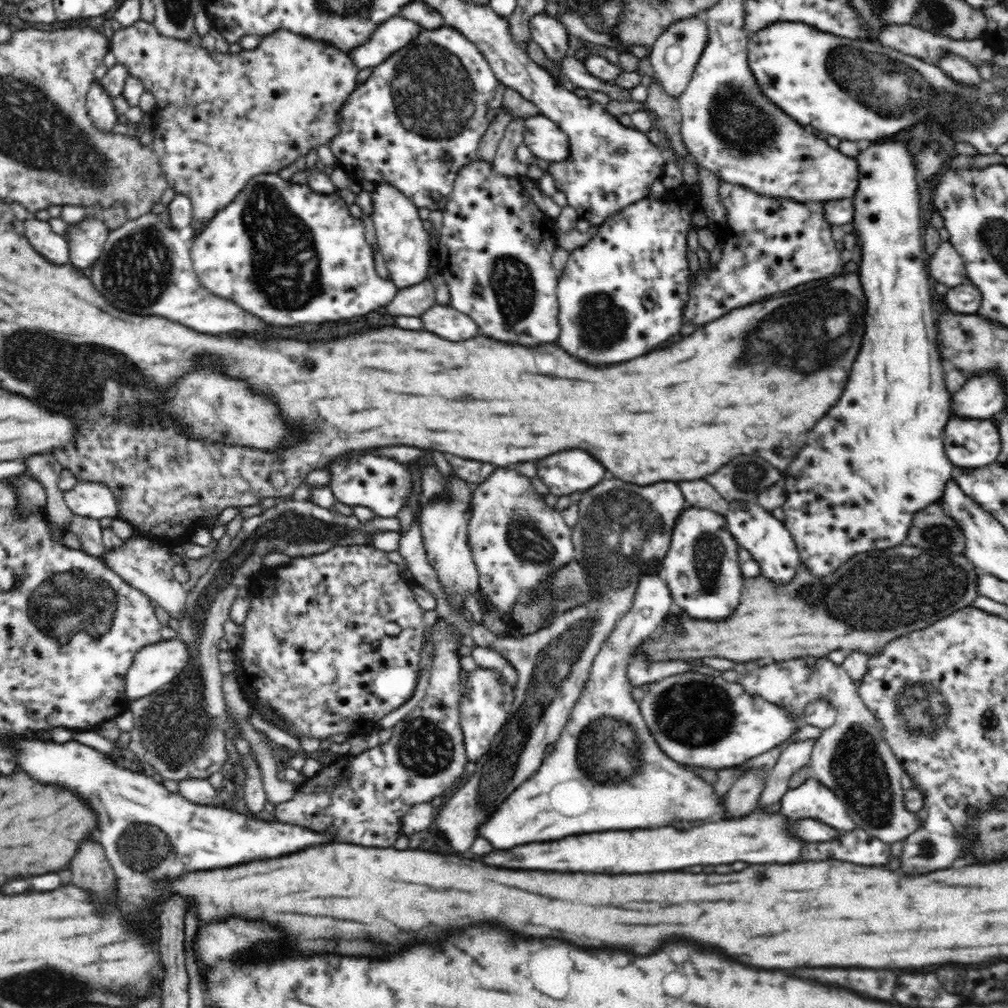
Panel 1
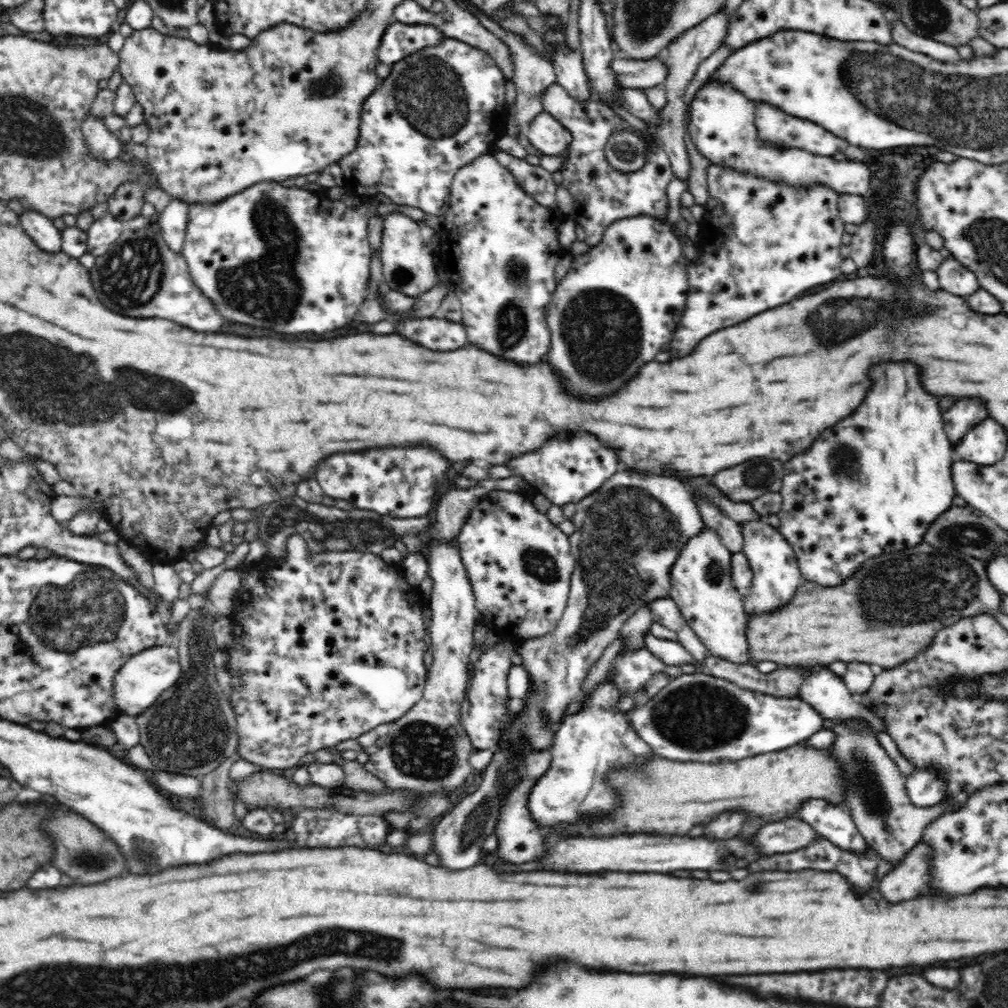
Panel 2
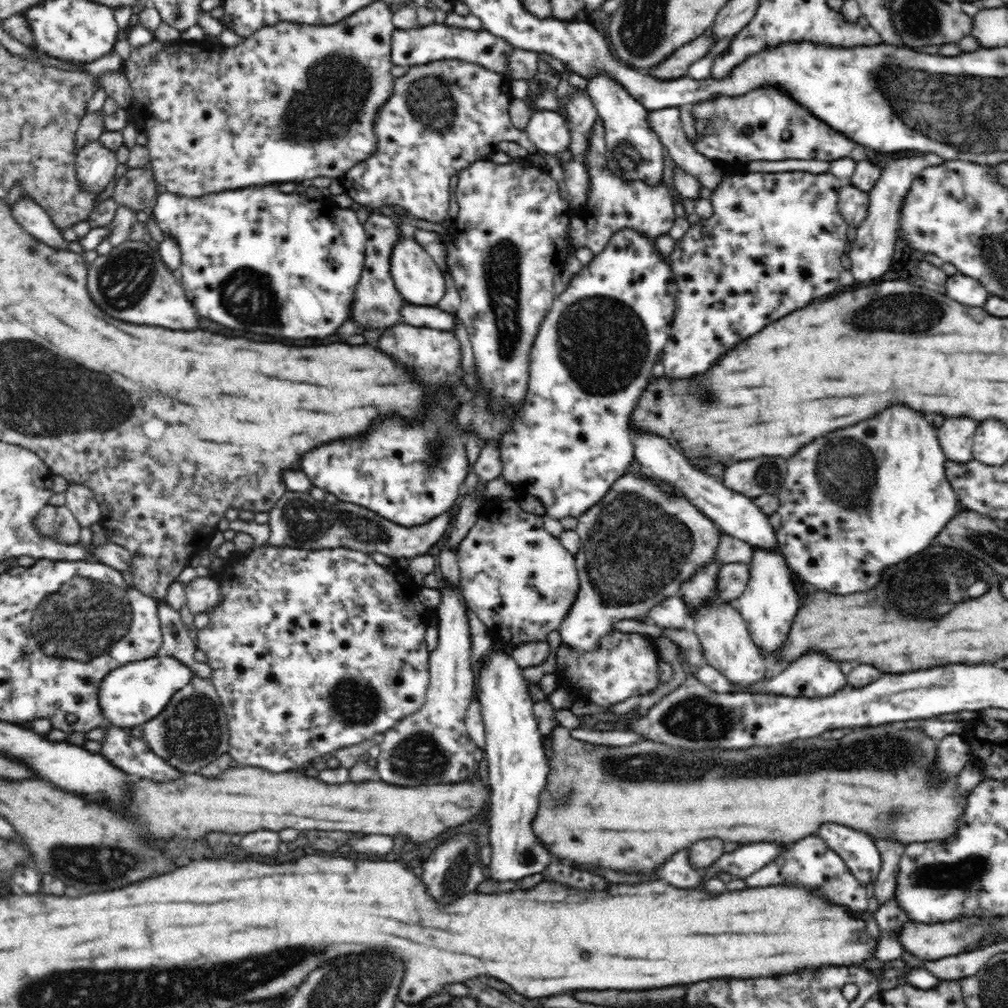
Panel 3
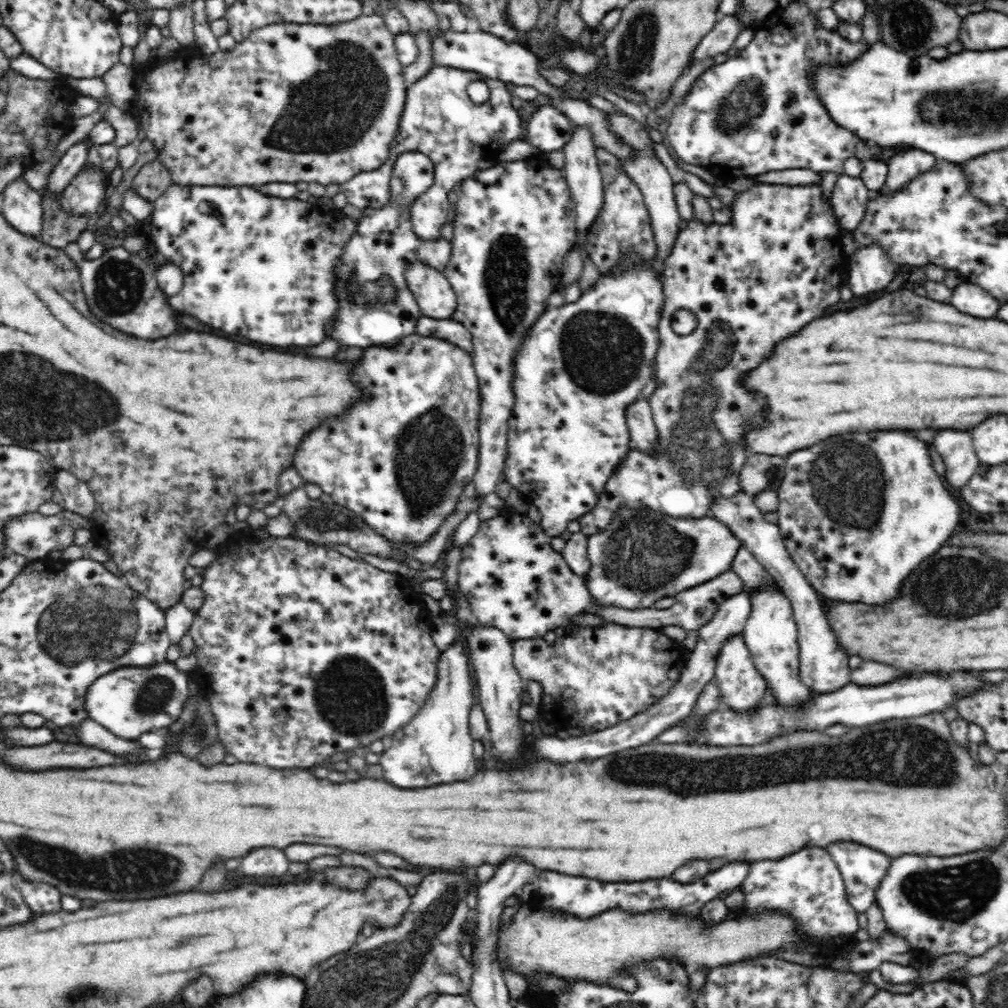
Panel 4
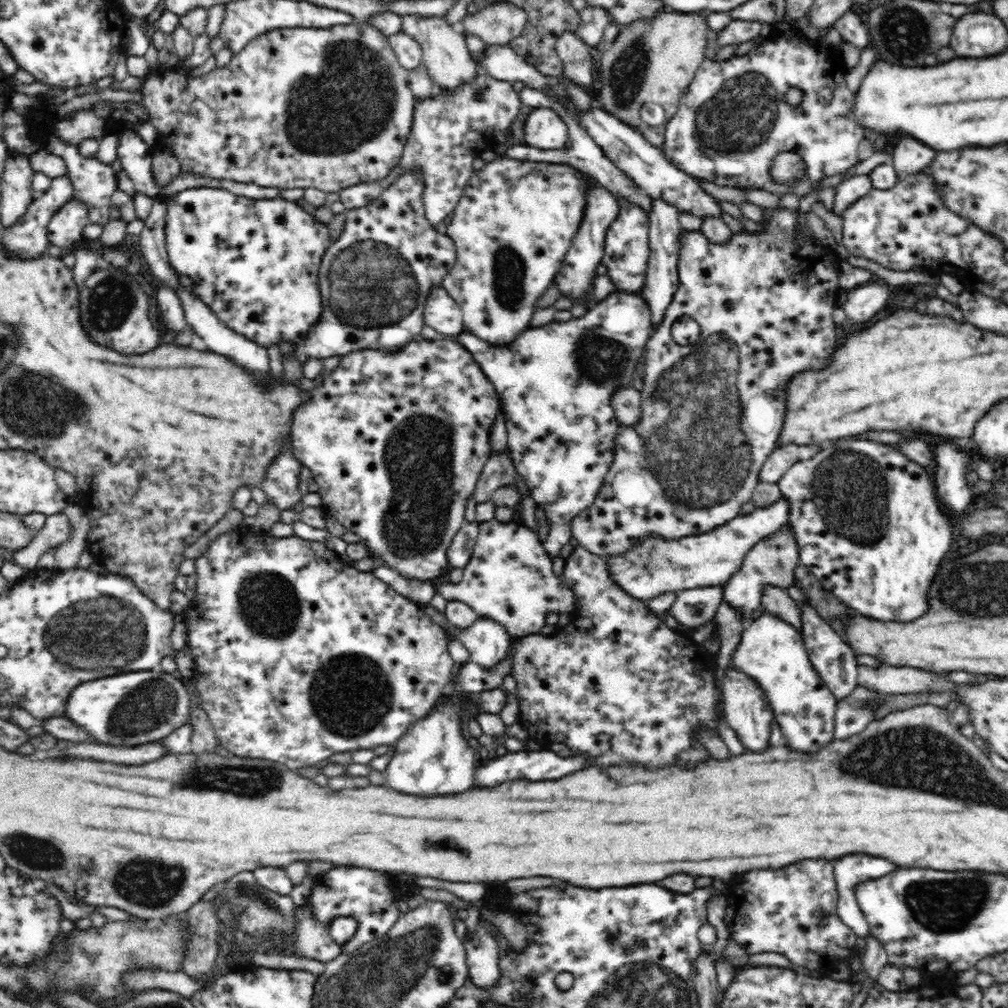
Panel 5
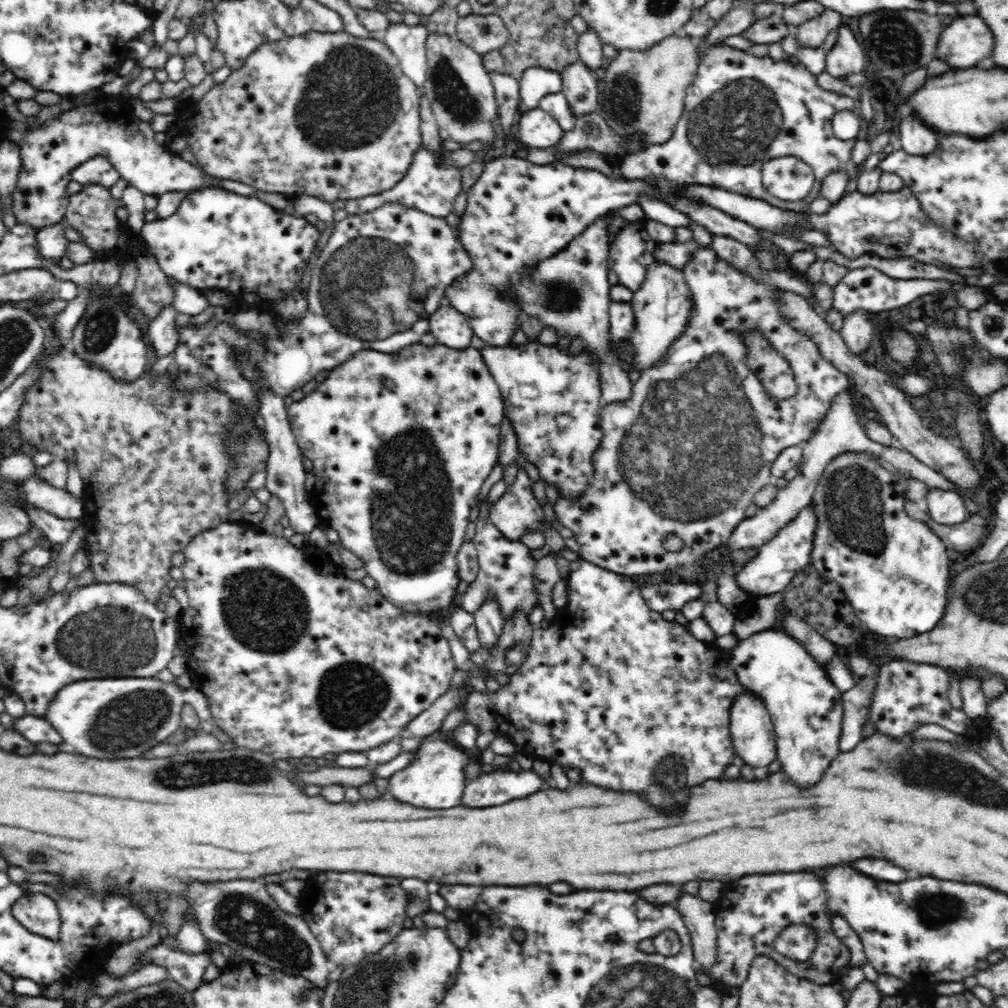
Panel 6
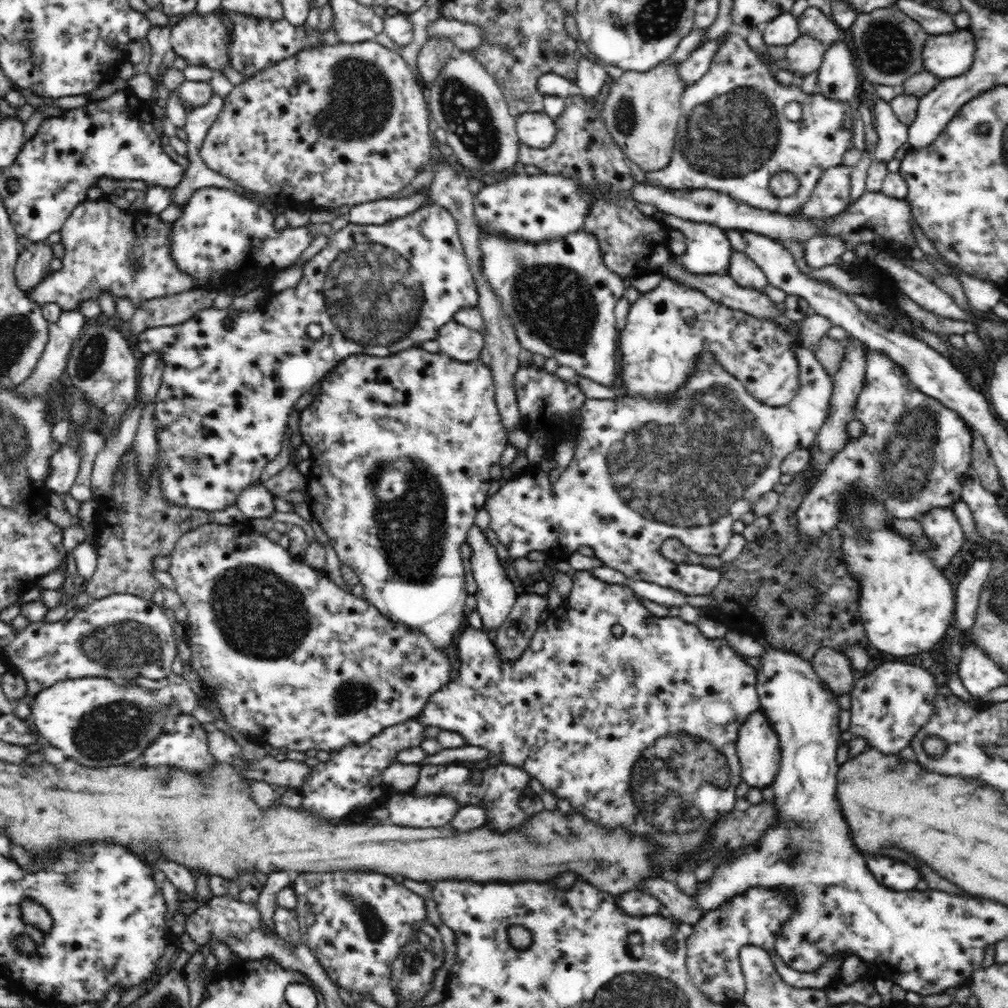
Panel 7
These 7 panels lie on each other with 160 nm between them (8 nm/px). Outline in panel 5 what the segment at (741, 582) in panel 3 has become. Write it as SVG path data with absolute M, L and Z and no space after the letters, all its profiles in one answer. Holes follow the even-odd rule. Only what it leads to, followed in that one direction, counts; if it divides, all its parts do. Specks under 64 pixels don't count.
M495 519L480 522L479 533L470 563L463 570L462 581L452 584L447 580L433 584L438 592L447 601L459 600L467 604L477 617L490 618L498 622L508 632L510 637L522 638L529 634L541 633L541 628L546 625L546 617L550 613L577 610L581 603L574 591L568 587L564 576L558 577L553 572L553 560L543 547L543 542L538 535L526 524L516 519L512 522L498 522ZM705 587L682 590L670 610L664 612L680 625L696 630L714 620L723 601L724 587Z

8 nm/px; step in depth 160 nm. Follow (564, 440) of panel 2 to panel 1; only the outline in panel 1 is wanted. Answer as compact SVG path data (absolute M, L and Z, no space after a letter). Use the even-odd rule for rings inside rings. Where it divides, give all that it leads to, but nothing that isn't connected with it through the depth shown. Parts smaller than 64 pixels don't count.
M580 448L562 450L538 460L537 472L536 477L558 497L587 491L608 475L602 463Z

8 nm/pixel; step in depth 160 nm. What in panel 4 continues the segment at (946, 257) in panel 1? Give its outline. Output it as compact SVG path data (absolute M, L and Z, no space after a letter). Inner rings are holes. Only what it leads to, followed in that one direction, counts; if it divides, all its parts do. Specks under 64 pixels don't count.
M963 280L953 288L951 300L951 305L960 312L976 318L996 318L1000 310L1000 302L996 298L992 298L983 288Z

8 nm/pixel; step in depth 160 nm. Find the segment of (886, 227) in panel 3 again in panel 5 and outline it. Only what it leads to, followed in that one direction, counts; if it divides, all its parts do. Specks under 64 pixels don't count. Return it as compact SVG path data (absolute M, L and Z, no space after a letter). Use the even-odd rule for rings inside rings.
M900 136L893 153L892 164L900 177L920 173L934 160L936 151L911 136ZM876 275L870 280L870 282L866 282L866 284L862 284L862 286L858 286L858 288L854 288L854 290L847 292L847 300L842 306L848 322L855 327L865 326L869 322L872 323L872 317L876 312L882 310L882 308L888 304L890 293L890 286L888 283Z

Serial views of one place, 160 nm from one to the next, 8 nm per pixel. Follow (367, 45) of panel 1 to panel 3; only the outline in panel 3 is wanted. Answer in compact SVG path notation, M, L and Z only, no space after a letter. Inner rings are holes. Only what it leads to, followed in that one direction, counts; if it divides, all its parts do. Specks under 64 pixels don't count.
M432 23L410 30L395 28L392 34L390 58L396 66L418 66L434 60L463 60L478 66L483 66L498 75L507 77L508 56L512 45L503 38L494 36L486 29L471 30L453 27L446 24Z

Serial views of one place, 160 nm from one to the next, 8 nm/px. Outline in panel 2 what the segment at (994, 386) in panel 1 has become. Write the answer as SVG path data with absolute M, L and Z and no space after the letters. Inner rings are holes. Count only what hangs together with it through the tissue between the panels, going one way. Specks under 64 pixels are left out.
M960 400L944 412L946 436L953 446L956 446L984 418L988 418L988 414L978 400Z

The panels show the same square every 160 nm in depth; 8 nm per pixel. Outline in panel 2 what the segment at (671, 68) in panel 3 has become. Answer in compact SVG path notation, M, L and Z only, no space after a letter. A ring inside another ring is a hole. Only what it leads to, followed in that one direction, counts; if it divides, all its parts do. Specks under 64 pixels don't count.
M618 54L610 62L610 67L615 73L617 84L624 89L650 89L664 84L669 74L666 61L660 55L650 60L639 61Z

